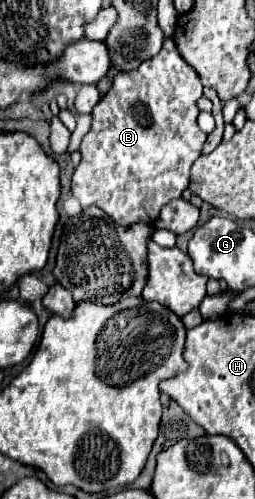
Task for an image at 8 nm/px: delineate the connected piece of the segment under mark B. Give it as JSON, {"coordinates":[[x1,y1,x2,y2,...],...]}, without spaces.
{"coordinates":[[171,37,165,39,163,49,157,57,143,61,135,71,119,73,113,79,107,95,93,109,93,123,89,133,81,141,81,163,73,173,73,197,79,199,81,207,99,207,115,223,153,225,163,205,179,199,189,187,189,167,201,155,207,135,197,127,197,99,203,95,203,85,197,71,183,61]]}

